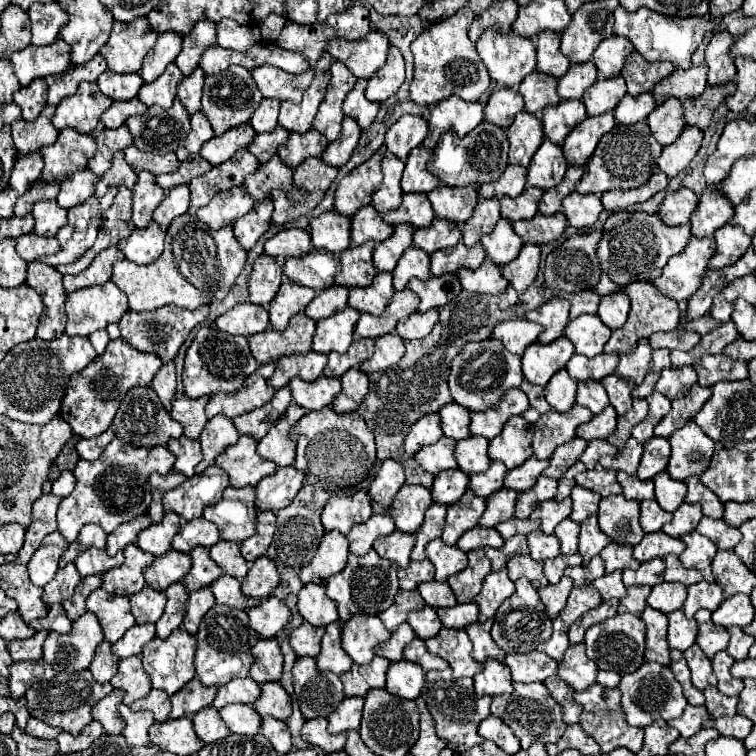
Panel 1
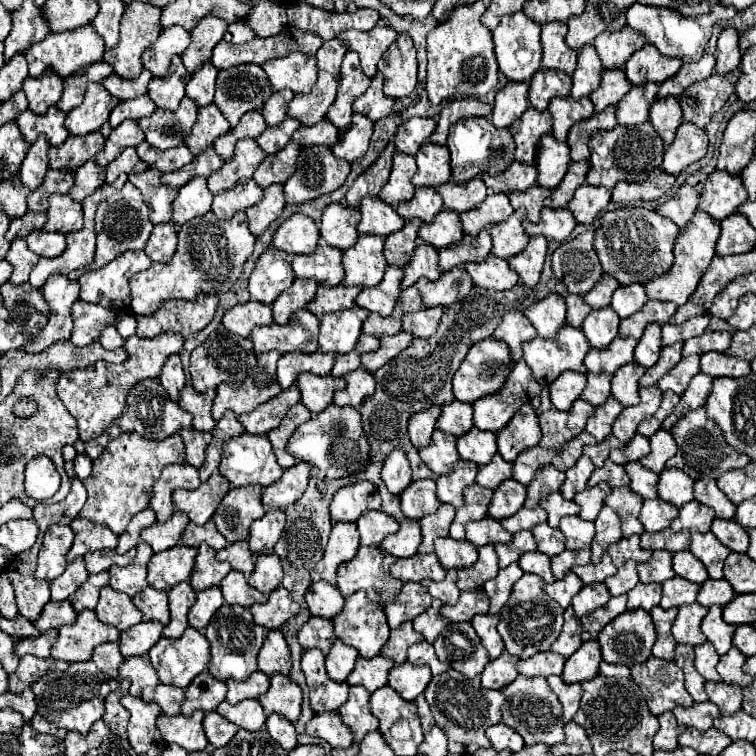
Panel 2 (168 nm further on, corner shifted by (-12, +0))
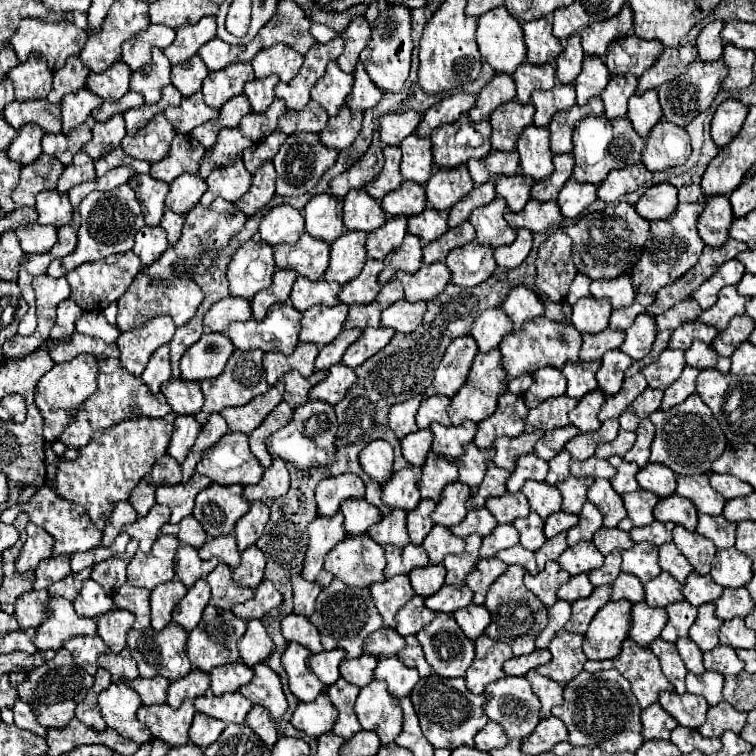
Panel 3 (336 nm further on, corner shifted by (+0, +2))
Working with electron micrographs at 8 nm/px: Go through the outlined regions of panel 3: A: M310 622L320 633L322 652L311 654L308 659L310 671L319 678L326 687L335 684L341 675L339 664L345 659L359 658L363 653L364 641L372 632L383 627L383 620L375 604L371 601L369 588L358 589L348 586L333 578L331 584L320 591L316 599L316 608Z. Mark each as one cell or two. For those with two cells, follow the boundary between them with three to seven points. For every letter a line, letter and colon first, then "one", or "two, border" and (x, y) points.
A: two, border (322, 649), (329, 650), (339, 647), (344, 651), (345, 658)

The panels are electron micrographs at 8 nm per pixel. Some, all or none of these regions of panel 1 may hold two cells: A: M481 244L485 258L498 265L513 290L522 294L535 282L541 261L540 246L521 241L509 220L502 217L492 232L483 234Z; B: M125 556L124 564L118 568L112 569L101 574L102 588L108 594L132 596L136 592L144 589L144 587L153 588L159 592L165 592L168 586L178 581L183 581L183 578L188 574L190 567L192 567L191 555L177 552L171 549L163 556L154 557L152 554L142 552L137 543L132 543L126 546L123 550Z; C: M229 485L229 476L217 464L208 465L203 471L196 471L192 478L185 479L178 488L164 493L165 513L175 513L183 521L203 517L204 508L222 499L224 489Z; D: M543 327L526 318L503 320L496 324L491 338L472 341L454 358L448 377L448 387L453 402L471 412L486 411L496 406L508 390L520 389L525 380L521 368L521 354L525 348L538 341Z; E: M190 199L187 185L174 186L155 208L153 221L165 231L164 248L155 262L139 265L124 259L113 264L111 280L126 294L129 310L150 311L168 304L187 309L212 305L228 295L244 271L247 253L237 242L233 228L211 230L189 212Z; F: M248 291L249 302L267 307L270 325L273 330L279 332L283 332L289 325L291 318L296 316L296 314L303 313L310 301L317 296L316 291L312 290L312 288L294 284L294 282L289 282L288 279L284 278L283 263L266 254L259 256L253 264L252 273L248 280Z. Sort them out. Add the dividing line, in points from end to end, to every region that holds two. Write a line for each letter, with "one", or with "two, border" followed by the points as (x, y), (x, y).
A: two, border (524, 243), (517, 255), (501, 269)
B: two, border (155, 557), (142, 573), (146, 585)
C: one
D: two, border (491, 337), (495, 337), (507, 349), (520, 355)
E: two, border (188, 211), (186, 210), (178, 215), (165, 231)
F: two, border (284, 278), (277, 292), (267, 306)

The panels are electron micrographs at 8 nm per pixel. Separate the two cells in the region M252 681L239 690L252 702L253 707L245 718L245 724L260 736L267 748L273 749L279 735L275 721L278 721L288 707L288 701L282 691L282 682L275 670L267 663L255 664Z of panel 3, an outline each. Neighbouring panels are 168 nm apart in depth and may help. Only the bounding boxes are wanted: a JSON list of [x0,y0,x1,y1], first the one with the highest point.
[[239,663,288,721],[245,705,279,749]]

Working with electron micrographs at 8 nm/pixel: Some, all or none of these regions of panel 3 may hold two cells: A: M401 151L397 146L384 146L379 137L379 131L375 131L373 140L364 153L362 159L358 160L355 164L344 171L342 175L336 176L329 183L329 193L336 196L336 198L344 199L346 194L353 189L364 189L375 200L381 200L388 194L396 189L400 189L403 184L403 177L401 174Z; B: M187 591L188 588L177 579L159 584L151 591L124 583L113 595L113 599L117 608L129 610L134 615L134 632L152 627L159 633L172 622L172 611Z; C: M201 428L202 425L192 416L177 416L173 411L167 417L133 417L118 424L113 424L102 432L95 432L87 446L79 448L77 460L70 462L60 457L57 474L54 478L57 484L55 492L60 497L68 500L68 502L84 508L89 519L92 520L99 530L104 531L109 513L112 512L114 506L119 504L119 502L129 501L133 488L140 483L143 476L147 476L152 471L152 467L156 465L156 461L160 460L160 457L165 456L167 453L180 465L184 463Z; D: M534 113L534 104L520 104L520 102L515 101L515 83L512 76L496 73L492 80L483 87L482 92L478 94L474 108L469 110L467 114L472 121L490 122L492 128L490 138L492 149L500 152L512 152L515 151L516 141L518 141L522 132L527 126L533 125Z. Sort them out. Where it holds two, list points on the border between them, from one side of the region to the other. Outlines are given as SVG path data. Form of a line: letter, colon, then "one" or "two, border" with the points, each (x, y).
A: two, border (384, 146), (382, 148), (384, 162), (379, 174), (364, 188)
B: two, border (151, 591), (149, 596), (151, 626)
C: two, border (177, 416), (172, 420), (172, 430), (168, 440), (167, 452)
D: two, border (514, 99), (503, 103), (491, 115), (489, 121)

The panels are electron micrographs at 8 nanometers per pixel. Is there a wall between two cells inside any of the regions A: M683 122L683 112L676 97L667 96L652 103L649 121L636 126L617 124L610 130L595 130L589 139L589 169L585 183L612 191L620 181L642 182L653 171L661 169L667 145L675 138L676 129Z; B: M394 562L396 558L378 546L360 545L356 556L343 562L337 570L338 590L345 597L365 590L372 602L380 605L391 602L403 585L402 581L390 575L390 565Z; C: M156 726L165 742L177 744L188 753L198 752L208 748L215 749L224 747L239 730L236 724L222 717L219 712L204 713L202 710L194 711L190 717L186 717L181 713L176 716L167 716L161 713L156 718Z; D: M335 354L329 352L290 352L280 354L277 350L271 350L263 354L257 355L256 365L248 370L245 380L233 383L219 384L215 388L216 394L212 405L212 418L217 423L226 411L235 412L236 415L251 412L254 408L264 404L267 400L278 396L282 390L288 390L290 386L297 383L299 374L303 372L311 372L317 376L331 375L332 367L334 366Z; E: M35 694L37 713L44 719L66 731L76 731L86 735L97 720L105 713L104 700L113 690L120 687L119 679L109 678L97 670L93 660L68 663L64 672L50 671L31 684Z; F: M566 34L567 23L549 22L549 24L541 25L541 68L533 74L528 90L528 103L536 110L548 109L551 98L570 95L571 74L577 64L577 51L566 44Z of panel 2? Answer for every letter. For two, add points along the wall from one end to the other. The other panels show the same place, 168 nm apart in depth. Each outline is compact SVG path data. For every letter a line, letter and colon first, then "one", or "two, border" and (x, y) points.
A: two, border (649, 120), (656, 133), (665, 146)
B: one
C: two, border (205, 713), (202, 719), (202, 728), (209, 747)
D: two, border (281, 354), (276, 363), (276, 378), (282, 389)
E: one
F: two, border (541, 67), (561, 70), (570, 75)

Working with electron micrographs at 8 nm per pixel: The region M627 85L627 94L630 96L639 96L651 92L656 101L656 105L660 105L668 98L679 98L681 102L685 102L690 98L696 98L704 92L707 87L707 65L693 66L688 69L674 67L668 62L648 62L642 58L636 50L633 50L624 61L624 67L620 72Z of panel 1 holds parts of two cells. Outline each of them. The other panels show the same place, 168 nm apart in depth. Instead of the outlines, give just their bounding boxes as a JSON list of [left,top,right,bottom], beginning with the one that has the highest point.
[[620,50,676,96],[651,65,707,105]]

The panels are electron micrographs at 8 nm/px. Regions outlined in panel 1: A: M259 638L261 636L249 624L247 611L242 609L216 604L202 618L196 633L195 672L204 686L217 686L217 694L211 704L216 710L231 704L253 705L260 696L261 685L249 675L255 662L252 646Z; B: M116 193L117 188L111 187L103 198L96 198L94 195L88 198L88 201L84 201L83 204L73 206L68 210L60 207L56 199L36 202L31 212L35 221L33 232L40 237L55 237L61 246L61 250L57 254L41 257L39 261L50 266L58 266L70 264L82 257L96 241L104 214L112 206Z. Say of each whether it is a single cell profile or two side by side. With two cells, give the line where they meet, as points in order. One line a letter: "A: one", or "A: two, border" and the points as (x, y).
A: two, border (249, 675), (234, 677), (217, 687)
B: two, border (67, 210), (66, 222), (55, 236)

